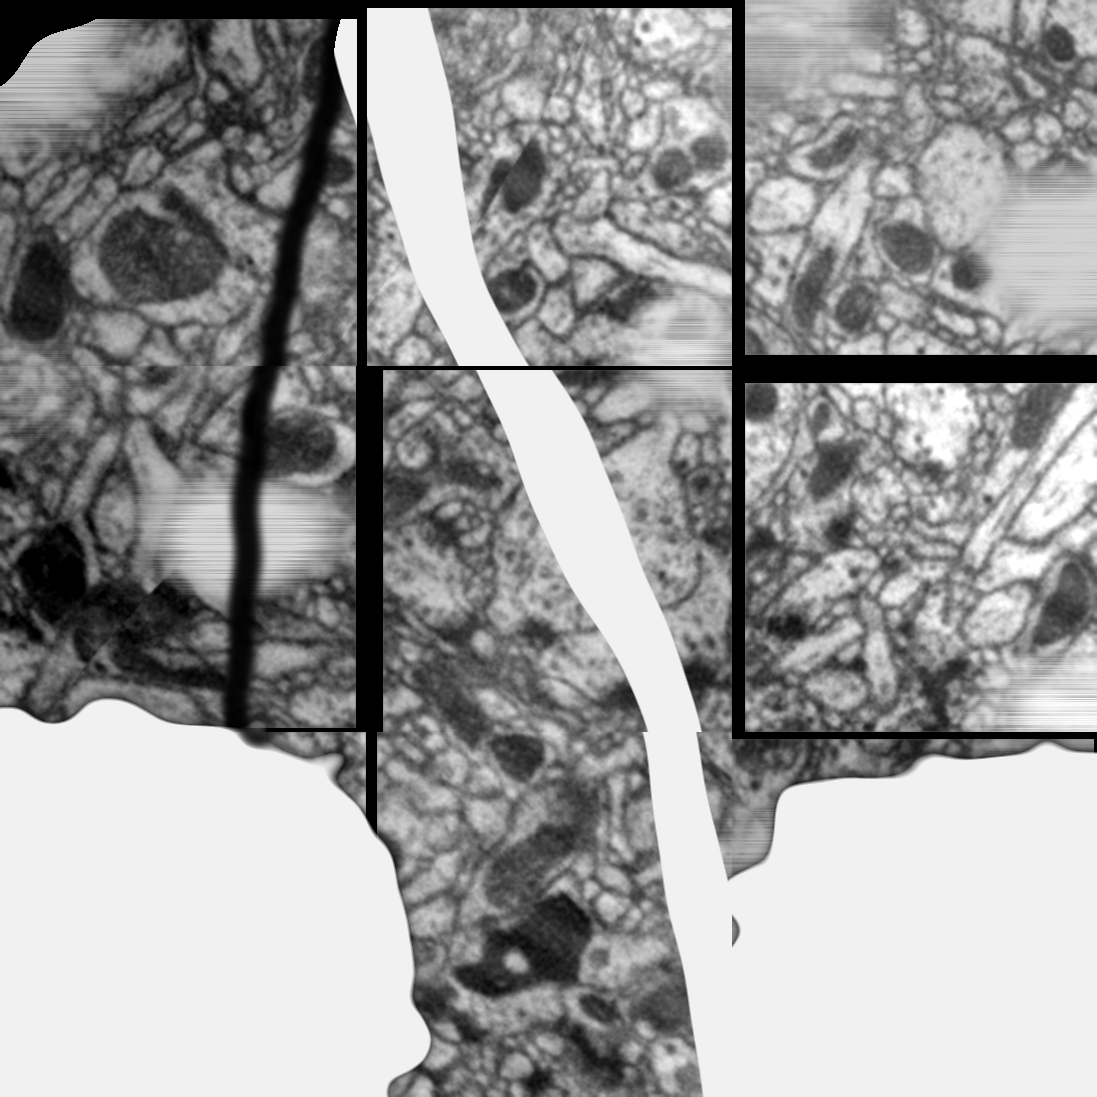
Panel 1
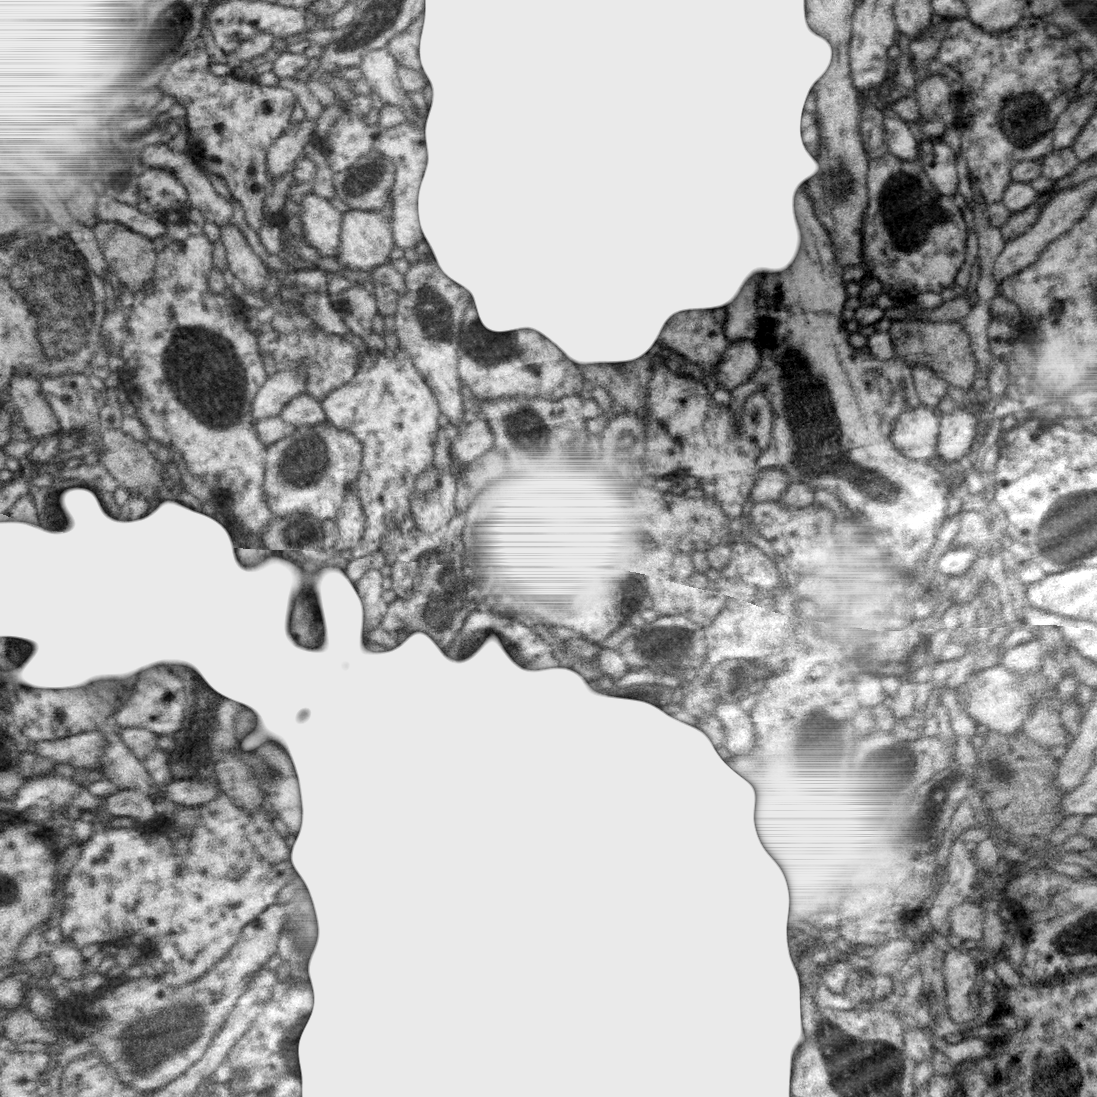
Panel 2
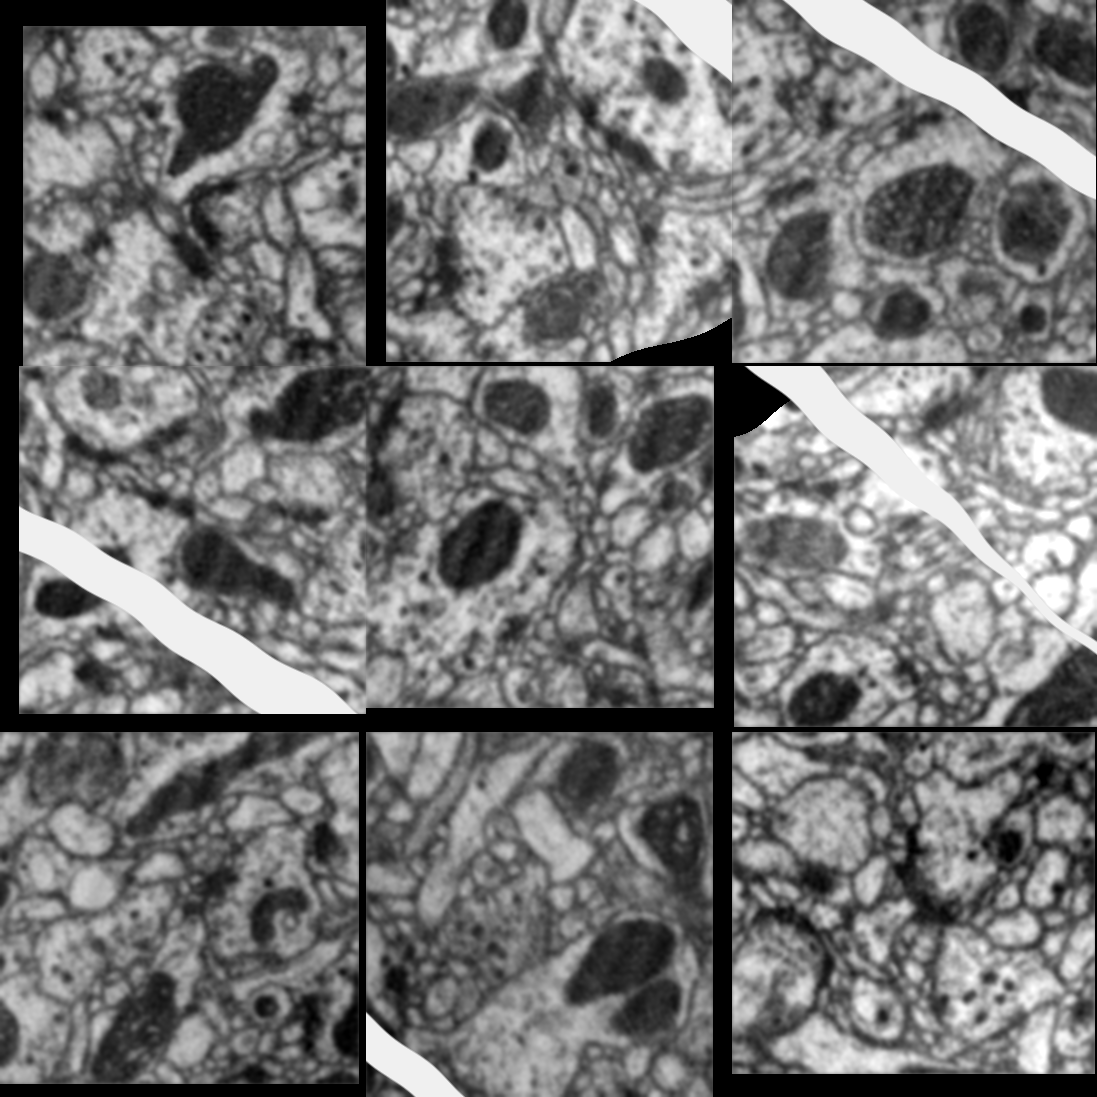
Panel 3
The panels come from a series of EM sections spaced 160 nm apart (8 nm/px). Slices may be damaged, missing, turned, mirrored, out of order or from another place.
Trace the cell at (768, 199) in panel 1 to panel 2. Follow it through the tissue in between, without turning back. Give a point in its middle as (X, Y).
(366, 237)

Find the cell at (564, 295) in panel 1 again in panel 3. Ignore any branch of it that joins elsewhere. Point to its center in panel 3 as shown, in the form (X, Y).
(491, 452)

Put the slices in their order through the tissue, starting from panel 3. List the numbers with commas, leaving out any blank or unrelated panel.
3, 2, 1

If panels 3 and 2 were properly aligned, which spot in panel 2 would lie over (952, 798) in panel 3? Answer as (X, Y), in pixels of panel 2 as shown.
(407, 156)

